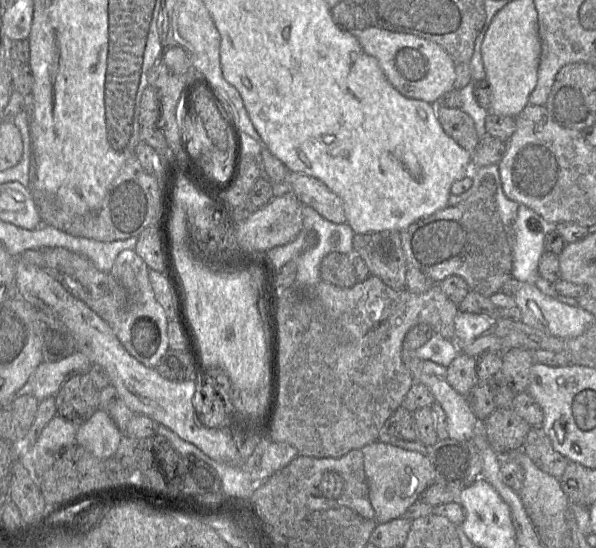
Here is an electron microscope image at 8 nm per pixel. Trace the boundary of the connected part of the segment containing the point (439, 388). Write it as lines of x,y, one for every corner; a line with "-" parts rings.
403,350
402,359
415,382
424,384
432,393
435,402
444,410
450,439
467,441
473,438
478,419
466,397
457,393
445,378
438,378
423,371
422,360
413,351

